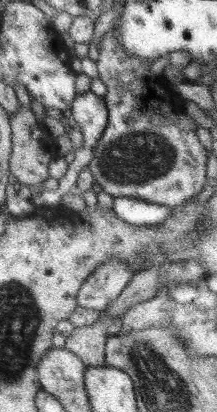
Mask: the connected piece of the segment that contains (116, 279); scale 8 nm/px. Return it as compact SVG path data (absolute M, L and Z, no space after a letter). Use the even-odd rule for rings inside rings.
M110 259L99 266L84 282L76 295L76 303L87 309L103 311L115 301L135 273L126 263Z

